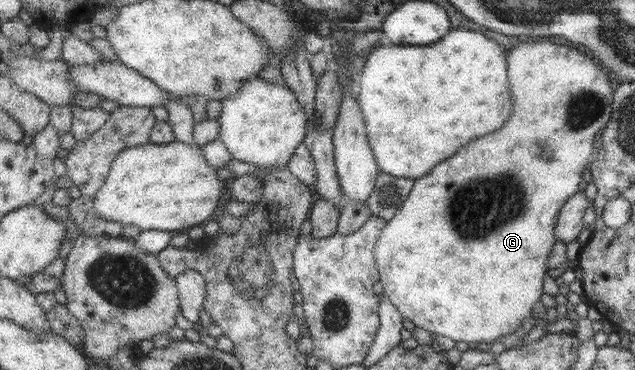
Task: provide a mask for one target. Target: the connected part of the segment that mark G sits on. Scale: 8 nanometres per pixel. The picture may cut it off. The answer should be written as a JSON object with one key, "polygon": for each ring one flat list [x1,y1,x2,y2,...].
{"polygon":[[542,41,542,43,522,43,522,45,516,45,516,47,512,47,512,49,510,49,510,53,508,53,508,57,506,57,506,59,508,59,508,75,510,75,508,83,510,83,510,93,512,93,512,101,514,101,514,103,512,103,512,115,508,117,508,121,506,121,506,123,504,123,504,125,502,125,496,133,488,133,488,137,480,137,478,141,468,143,468,145,466,145,464,149,460,149,454,157,448,157,446,161,442,161,440,165,436,165,436,167,434,167,434,169,432,169,427,175,414,180,408,195,402,202,402,205,384,225,382,232,378,235,378,242,376,242,376,246,374,246,375,262,379,273,379,281,382,284,384,291,381,295,386,296,388,301,391,301,392,305,394,305,397,309,397,312,404,319,410,320,416,327,428,330,434,336,444,335,444,337,448,337,448,339,452,339,454,342,462,341,462,343,491,344,493,341,499,340,500,337,504,337,504,335,508,335,515,329,518,329,518,327,520,327,520,323,522,323,526,317,531,315,533,305,539,301,540,295,542,295,542,279,544,279,544,275,546,275,546,271,548,269,547,259,552,246,556,243,553,230,557,221,558,211,560,211,560,208,564,205,564,202,568,199,568,196,578,192,578,183,581,181,582,172,586,169,588,164,590,165,594,158,594,153,596,152,594,147,594,137,602,134,603,129,606,128,606,124,608,124,608,120,610,120,610,104,612,104,612,89,614,89,614,87,612,87,612,81,610,81,610,77,606,75,606,71,602,71,602,67,600,67,600,65,596,65,596,63,594,63,590,57,586,57,584,53,580,53,580,51,576,51,576,49,570,49,570,47,566,47,566,45,556,45,556,43,546,43,546,41]]}

